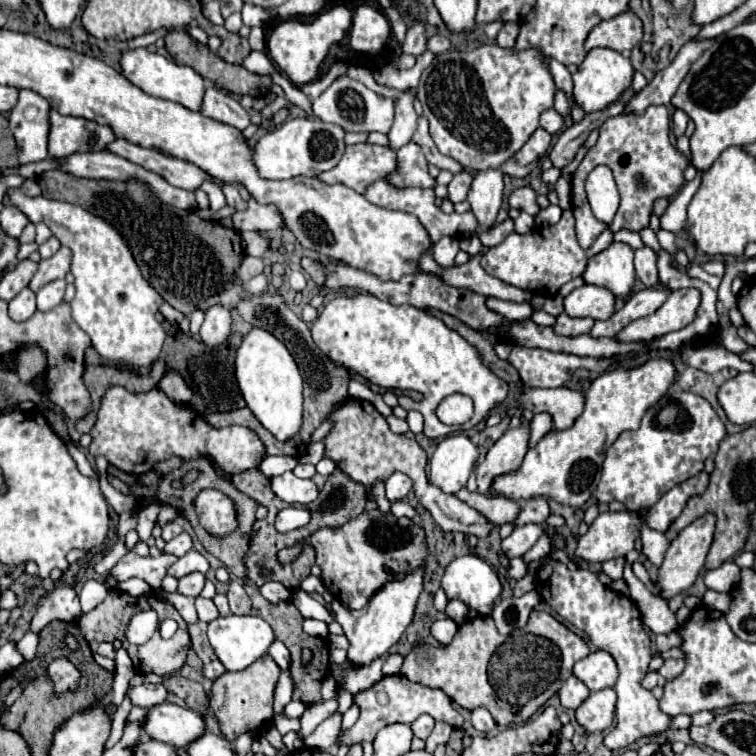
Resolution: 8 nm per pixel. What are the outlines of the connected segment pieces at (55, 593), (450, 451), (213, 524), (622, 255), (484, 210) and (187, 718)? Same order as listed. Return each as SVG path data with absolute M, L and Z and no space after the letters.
M71 586L51 588L47 590L37 606L37 612L31 620L31 630L39 632L53 620L61 622L77 622L81 616L81 606L75 590Z
M465 434L443 438L429 460L429 482L445 494L459 492L465 488L477 456L477 446Z
M201 490L195 498L195 510L199 524L217 538L225 538L237 528L237 510L229 496L219 490Z
M613 242L607 250L589 260L583 280L593 286L603 286L615 298L625 300L635 284L633 250L627 244Z
M477 172L467 194L467 202L471 204L471 212L475 214L477 222L491 230L503 202L503 172Z
M169 702L155 704L141 724L153 740L181 748L205 732L205 722L195 710Z

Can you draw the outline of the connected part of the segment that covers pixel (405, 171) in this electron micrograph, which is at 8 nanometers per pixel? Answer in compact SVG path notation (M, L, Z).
M413 142L397 150L397 168L387 176L387 182L395 188L433 188L435 180L427 172L427 160L421 148Z

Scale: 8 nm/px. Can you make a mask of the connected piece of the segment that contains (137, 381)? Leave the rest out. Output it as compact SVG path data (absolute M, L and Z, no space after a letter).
M157 360L151 366L149 376L137 376L129 370L121 370L115 366L87 366L85 374L83 374L83 382L85 382L89 396L91 396L91 410L81 420L77 420L77 424L75 424L77 432L85 434L91 430L95 416L97 416L97 410L99 410L99 400L109 386L123 386L129 392L147 392L157 386L163 372L165 372L165 364L161 360Z

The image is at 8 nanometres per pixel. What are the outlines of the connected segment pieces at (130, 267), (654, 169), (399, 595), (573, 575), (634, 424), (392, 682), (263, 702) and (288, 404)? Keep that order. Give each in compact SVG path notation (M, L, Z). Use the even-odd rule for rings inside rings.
M7 188L5 194L9 196L9 204L19 208L29 222L33 224L47 224L51 228L51 232L57 236L57 240L63 246L69 246L73 252L73 260L71 260L71 272L75 276L75 298L71 300L71 316L77 322L77 326L89 334L93 348L105 358L111 360L115 364L123 364L127 368L149 368L159 352L161 346L165 342L165 330L161 326L161 322L157 320L157 312L159 312L159 304L163 304L163 300L159 300L159 294L143 280L131 250L127 248L127 244L123 244L123 238L119 236L119 232L115 232L115 228L111 224L107 224L105 220L99 220L99 216L91 216L89 212L85 212L79 206L67 204L67 202L57 202L57 200L49 200L43 196L27 196L21 188Z
M651 106L643 114L629 112L629 114L619 114L619 116L607 118L599 126L597 144L593 148L589 148L589 152L581 160L579 168L571 176L571 196L573 196L571 208L575 214L575 230L577 230L579 246L583 250L587 250L605 228L609 228L611 232L619 232L623 228L631 230L631 232L641 232L643 228L647 228L651 212L653 212L653 202L657 198L671 198L681 190L681 186L685 184L683 172L687 166L689 166L689 158L685 154L681 154L669 142L667 106ZM599 164L605 164L611 168L613 178L619 188L619 196L621 196L619 210L609 226L593 216L587 196L585 196L587 174Z
M423 568L407 574L403 580L395 580L385 584L373 598L371 602L361 608L361 610L349 610L339 604L339 600L333 600L333 612L335 620L343 626L343 632L349 640L349 650L347 650L347 662L351 666L365 666L371 664L375 658L381 658L389 652L389 648L401 638L405 628L413 620L415 604L417 598L423 590Z
M547 560L539 568L535 576L535 588L559 616L583 630L597 648L609 652L617 662L617 726L605 734L605 746L609 750L623 750L643 738L653 738L667 732L671 728L671 716L661 712L659 700L651 694L651 690L645 690L641 686L641 680L647 674L651 662L651 642L643 630L641 614L635 602L621 594L615 594L611 588L601 584L593 572L569 570L557 560Z
M649 358L645 364L635 368L617 366L603 372L585 390L585 408L575 424L565 430L553 428L547 432L537 446L527 450L523 464L515 472L501 474L493 480L491 494L505 496L509 500L531 500L543 496L573 508L583 506L599 484L609 444L613 444L621 432L639 428L643 414L667 394L675 376L677 370L667 358Z
M383 676L375 686L357 692L353 696L353 704L359 706L359 720L355 722L355 726L339 736L339 744L359 744L363 740L373 742L375 734L389 724L395 722L403 722L403 724L413 724L421 714L429 714L435 722L445 722L454 728L460 727L463 724L464 718L462 715L451 706L451 700L445 692L441 690L431 690L427 686L421 684L411 684L405 676Z
M265 654L249 668L241 672L225 672L221 678L213 682L209 694L209 708L213 710L219 722L221 734L229 742L233 742L237 736L245 732L255 732L257 736L261 736L269 728L273 720L273 688L277 684L279 672L281 670L275 664L275 660L269 654Z
M253 328L237 350L235 360L235 376L239 390L247 402L247 408L255 414L255 418L281 442L291 440L299 428L303 418L303 380L297 368L297 362L289 354L283 342L279 342L273 334Z

